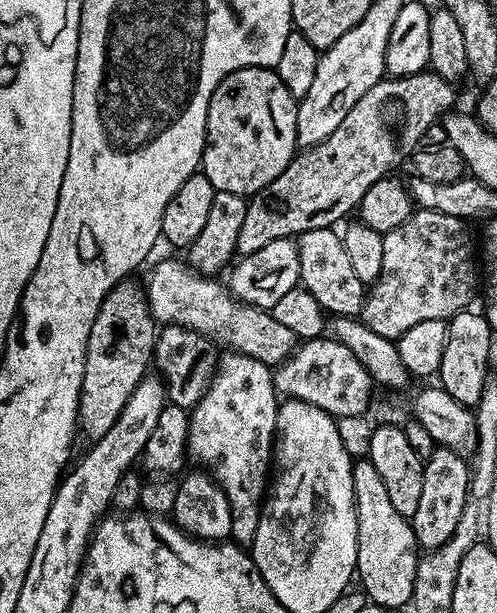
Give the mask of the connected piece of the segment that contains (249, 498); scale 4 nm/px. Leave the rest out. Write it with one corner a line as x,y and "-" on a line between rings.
226,352
218,359
218,369
214,372
214,378
210,381
210,386
206,389
206,394
198,401
194,409
190,411
190,431
188,432
188,444
186,445
189,457
199,462
199,467
205,468
220,484
220,488
224,492
224,496
228,496
228,504
232,508
232,532
230,538
237,545
246,548
253,543
256,536
256,528
260,528
260,516
262,515
262,507
264,499
268,494
268,475
272,470
272,451
276,441
274,429
276,428
276,420
278,419
278,408
280,405
280,395
274,389
274,376
271,367
266,366
260,360
254,360
252,356
244,356
243,354
235,354

